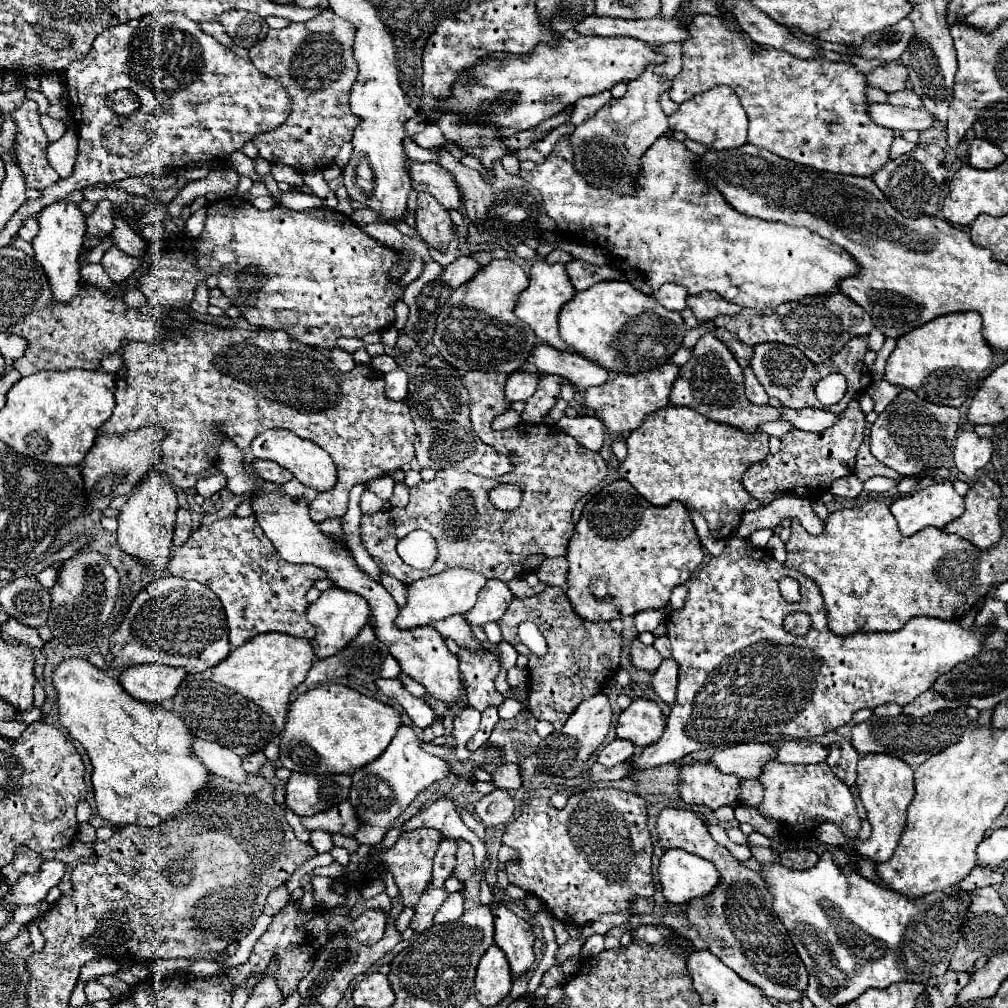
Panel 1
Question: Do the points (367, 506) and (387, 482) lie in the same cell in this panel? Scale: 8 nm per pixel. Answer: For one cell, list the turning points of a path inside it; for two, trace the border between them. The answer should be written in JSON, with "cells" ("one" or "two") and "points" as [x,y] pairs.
{"cells":"two","points":[[366,487],[372,489],[372,491],[377,496],[379,496],[379,498],[389,501]]}

